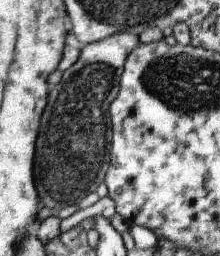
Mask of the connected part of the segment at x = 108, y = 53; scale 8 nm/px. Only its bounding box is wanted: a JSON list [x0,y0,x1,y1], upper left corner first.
[34,31,140,215]

